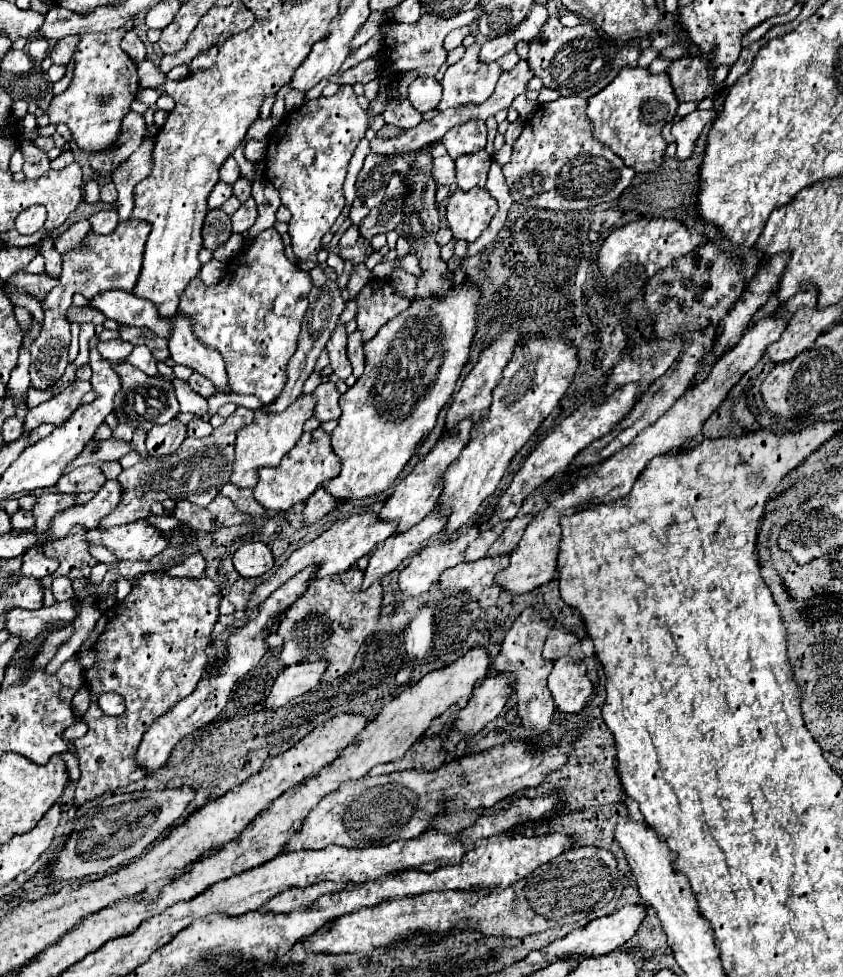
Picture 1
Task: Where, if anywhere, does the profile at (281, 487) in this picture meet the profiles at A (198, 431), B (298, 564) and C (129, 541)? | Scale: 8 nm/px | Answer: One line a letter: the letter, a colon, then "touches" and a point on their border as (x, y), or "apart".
A: apart
B: apart
C: apart

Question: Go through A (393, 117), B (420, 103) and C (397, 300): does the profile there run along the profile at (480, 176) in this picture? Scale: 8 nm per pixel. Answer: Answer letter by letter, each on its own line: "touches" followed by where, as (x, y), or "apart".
A: apart
B: apart
C: apart

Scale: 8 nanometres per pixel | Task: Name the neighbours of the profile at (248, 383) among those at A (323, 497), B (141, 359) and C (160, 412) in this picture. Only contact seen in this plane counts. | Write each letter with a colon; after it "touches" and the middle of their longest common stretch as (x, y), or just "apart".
A: apart
B: apart
C: apart

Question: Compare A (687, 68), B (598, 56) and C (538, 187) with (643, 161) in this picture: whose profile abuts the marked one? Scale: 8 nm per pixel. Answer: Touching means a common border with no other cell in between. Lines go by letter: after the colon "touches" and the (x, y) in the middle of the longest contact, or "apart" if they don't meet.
A: touches (672, 86)
B: touches (612, 80)
C: touches (605, 143)

